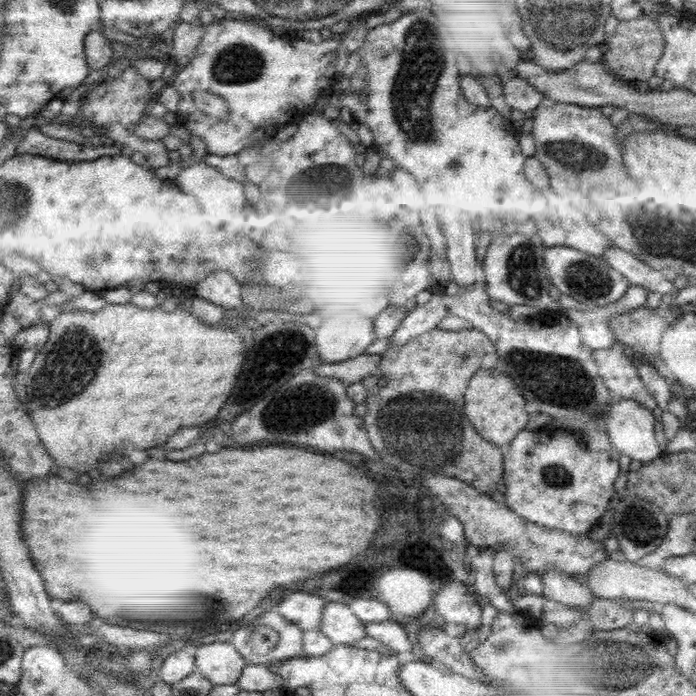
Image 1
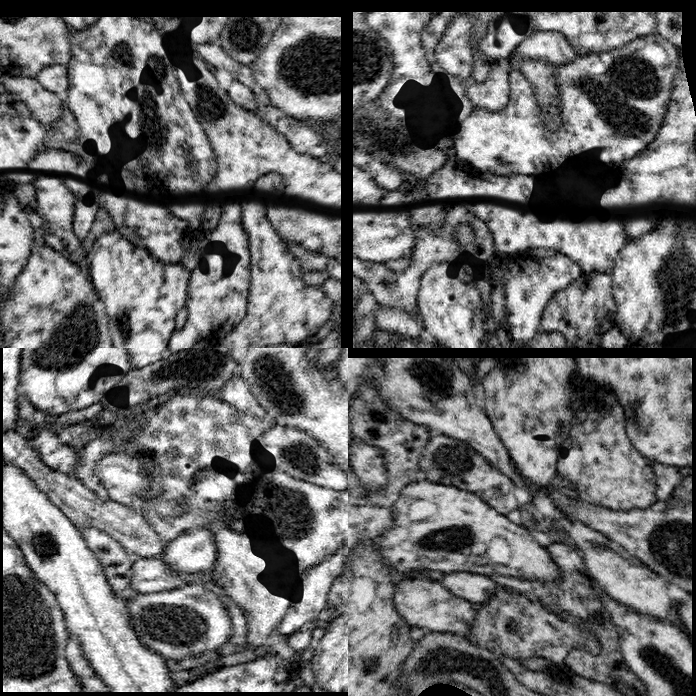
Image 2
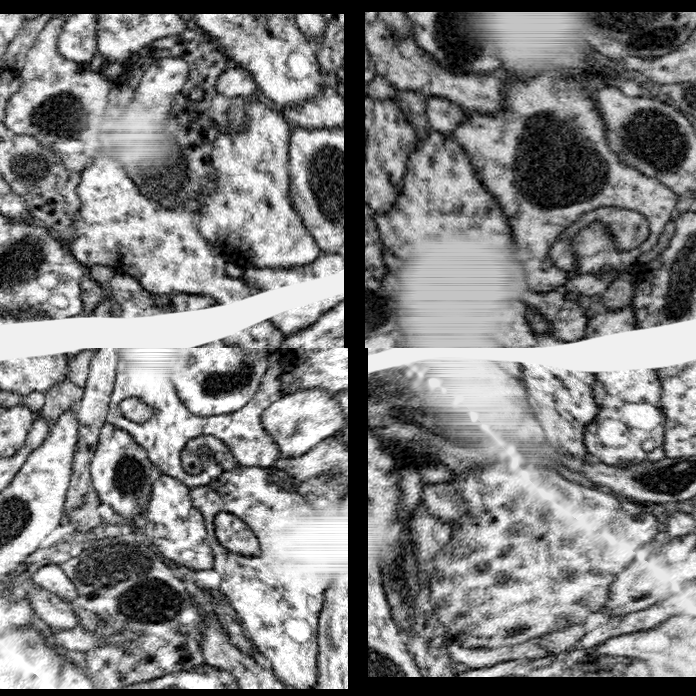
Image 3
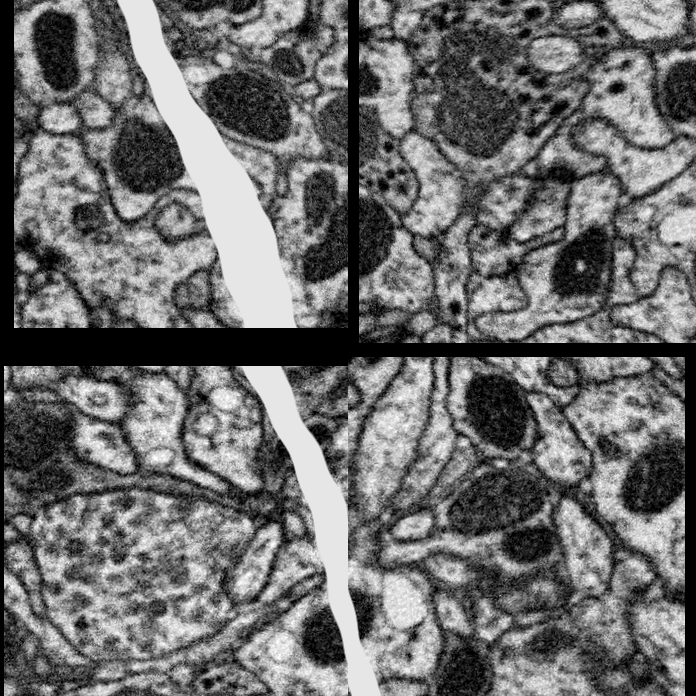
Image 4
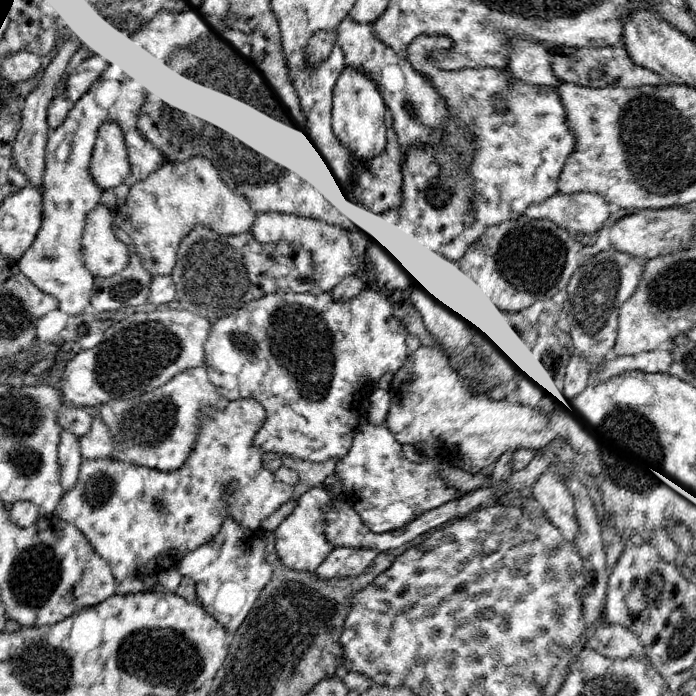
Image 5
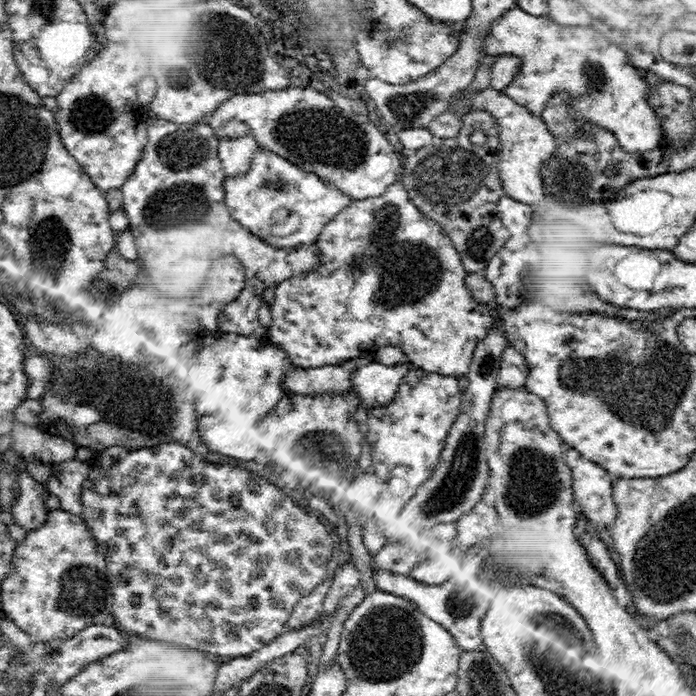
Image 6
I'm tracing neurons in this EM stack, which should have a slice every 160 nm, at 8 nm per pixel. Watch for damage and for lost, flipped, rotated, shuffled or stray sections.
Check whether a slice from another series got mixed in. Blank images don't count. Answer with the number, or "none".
1

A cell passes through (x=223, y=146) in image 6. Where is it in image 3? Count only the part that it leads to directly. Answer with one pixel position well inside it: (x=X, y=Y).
(x=388, y=34)

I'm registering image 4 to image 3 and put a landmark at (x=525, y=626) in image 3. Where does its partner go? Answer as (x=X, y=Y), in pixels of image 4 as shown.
(x=145, y=636)

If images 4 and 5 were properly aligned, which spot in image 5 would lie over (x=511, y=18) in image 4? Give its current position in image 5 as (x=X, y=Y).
(x=192, y=46)

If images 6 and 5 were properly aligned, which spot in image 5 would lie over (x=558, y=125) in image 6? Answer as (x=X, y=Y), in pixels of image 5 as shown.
(x=196, y=138)

